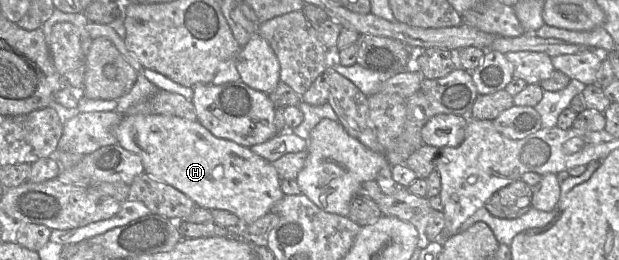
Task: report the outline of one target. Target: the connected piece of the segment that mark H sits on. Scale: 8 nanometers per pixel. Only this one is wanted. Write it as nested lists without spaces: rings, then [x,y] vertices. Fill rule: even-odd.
[[[124,115],[119,122],[119,124],[114,129],[114,135],[116,137],[117,144],[122,148],[131,151],[140,156],[144,168],[144,173],[149,175],[150,177],[160,180],[180,192],[187,195],[193,202],[200,207],[207,208],[209,210],[212,209],[221,209],[227,210],[233,214],[235,214],[242,222],[252,223],[259,218],[266,215],[268,212],[272,211],[272,208],[279,202],[283,196],[285,195],[280,187],[280,177],[278,175],[277,170],[272,165],[271,162],[267,161],[263,157],[254,153],[250,147],[246,147],[240,144],[237,144],[234,141],[219,138],[214,136],[208,129],[200,124],[198,120],[191,121],[185,118],[170,116],[170,115]]]

